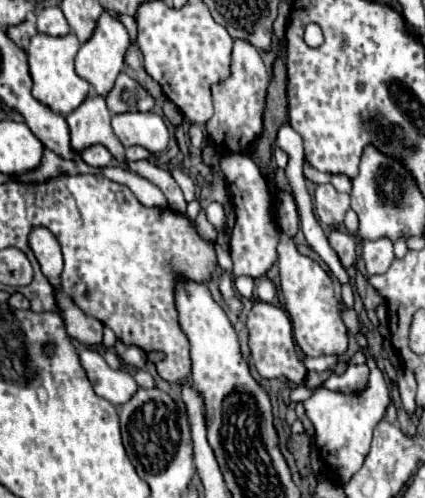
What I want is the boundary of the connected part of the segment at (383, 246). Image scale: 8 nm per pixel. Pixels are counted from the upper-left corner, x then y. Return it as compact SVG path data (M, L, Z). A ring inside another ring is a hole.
M365 239L363 241L363 259L365 259L369 275L385 273L395 259L391 239L375 239L375 241Z

